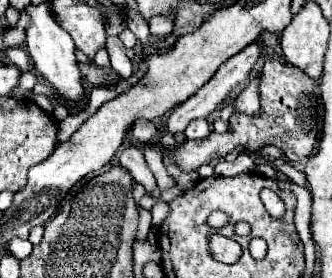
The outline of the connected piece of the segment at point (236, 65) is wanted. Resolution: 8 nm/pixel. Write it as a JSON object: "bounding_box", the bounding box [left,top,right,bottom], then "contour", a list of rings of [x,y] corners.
{"bounding_box":[167,43,261,133],"contour":[[[251,43],[251,45],[247,45],[243,51],[239,51],[237,55],[233,55],[227,63],[223,63],[223,67],[219,67],[219,71],[213,75],[213,79],[211,79],[207,85],[203,85],[193,97],[189,97],[185,103],[181,103],[179,107],[173,109],[173,113],[169,115],[169,121],[167,121],[167,131],[169,131],[169,133],[185,131],[185,127],[187,127],[187,123],[189,123],[191,119],[209,117],[209,115],[229,97],[229,93],[231,93],[235,87],[239,87],[241,83],[245,83],[245,81],[249,79],[249,73],[251,73],[251,69],[253,69],[255,61],[259,59],[259,55],[261,55],[259,45],[257,45],[257,43]]]}

